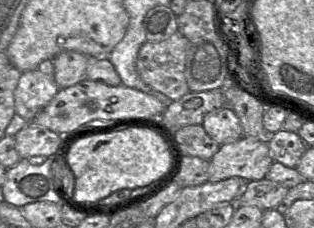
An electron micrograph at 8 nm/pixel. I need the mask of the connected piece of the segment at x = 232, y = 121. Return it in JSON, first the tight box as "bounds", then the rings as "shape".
{"bounds":[202,105,244,146],"shape":[[[228,105],[208,113],[203,119],[202,126],[220,146],[244,136],[239,118]]]}

